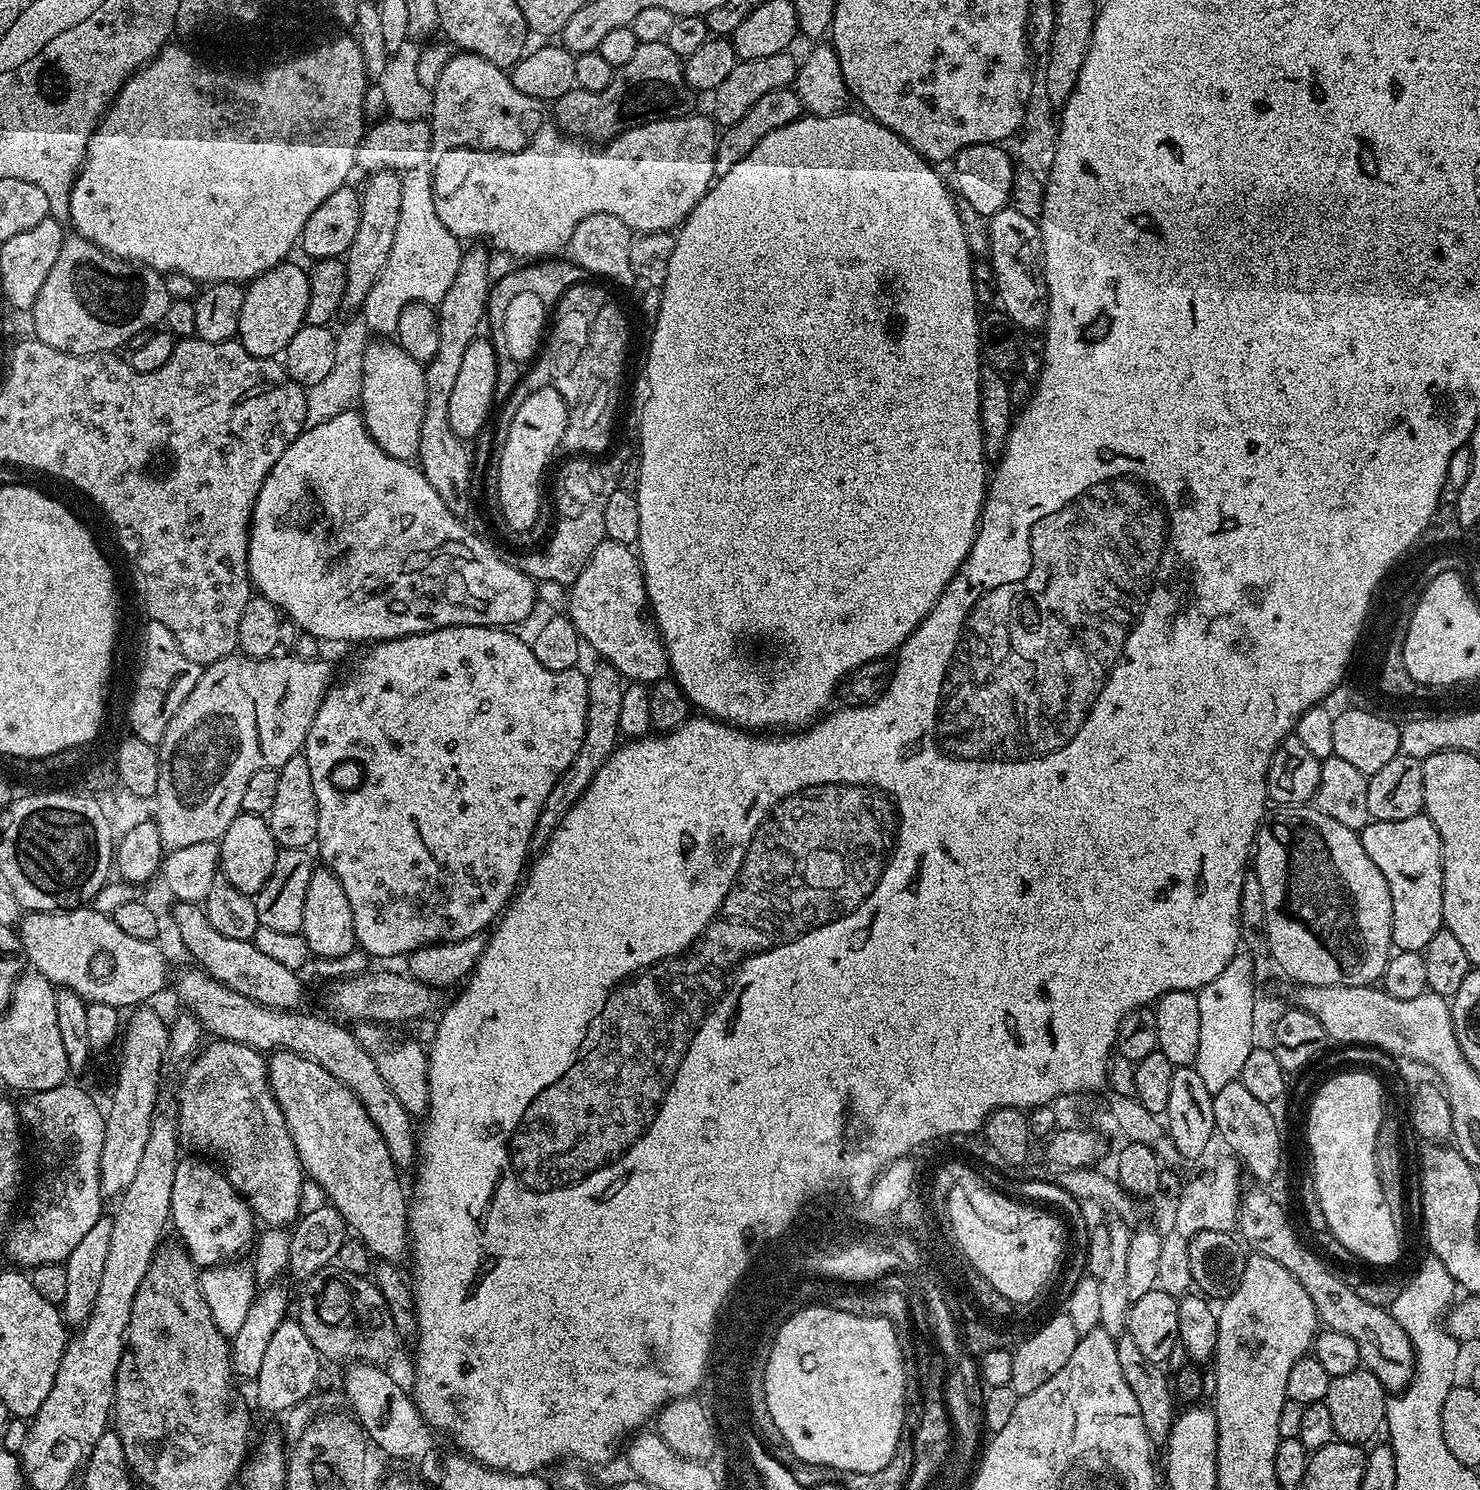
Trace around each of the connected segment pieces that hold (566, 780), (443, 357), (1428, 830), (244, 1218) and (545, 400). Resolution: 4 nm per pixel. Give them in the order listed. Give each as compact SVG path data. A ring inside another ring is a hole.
M607 662L597 663L593 672L587 673L588 678L588 709L586 710L586 730L582 738L582 746L578 746L578 754L574 762L558 778L554 790L550 790L550 798L542 806L542 814L538 814L536 829L532 835L532 848L539 850L548 843L554 830L562 822L562 818L578 802L580 795L588 789L594 774L606 763L609 756L616 751L622 733L618 722L618 713L622 711L622 694L626 684L619 670Z
M472 246L472 248L463 253L460 257L460 265L458 266L458 274L454 274L454 282L450 282L450 290L446 290L446 294L442 297L438 305L438 311L436 313L438 322L438 350L435 351L431 361L424 364L424 381L426 382L426 414L422 414L422 430L418 434L418 454L416 460L418 461L418 467L420 473L427 478L430 482L430 486L434 486L434 490L438 490L438 498L442 498L442 502L446 502L446 506L455 514L455 516L463 517L464 511L468 508L468 491L472 488L472 456L468 453L469 445L465 441L458 438L458 434L454 434L454 426L450 426L450 398L454 391L454 382L458 378L458 374L462 371L462 358L466 355L466 350L470 347L470 342L474 342L480 335L480 327L485 327L486 313L488 311L488 294L490 291L490 279L488 280L488 252L487 247L476 248L480 246Z
M1426 814L1397 820L1372 820L1361 830L1360 841L1366 854L1370 854L1374 866L1382 870L1386 886L1390 886L1393 949L1401 952L1423 952L1430 938L1438 934L1446 911L1446 852L1440 847L1440 835L1434 822Z
M183 1157L176 1164L170 1194L171 1227L174 1230L176 1227L183 1247L200 1270L235 1261L239 1252L253 1247L258 1236L258 1221L252 1207L228 1181L227 1175L217 1165L216 1168L202 1160Z
M547 387L535 391L522 402L518 412L514 414L514 420L510 423L509 433L506 434L506 444L498 449L498 501L501 502L503 523L508 523L516 534L530 531L537 527L536 519L540 516L540 483L544 480L544 471L548 468L548 463L552 460L552 455L560 452L560 443L563 435L570 426L570 407L563 400L558 390Z

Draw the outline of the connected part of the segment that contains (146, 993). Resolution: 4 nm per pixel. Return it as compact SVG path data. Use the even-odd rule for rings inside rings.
M91 906L70 908L66 912L29 912L23 917L23 919L21 919L18 925L18 935L20 937L20 945L24 947L24 955L27 963L31 965L35 971L42 973L53 986L74 990L74 994L78 994L83 1000L89 1002L108 1003L110 1006L119 1010L125 1010L125 1008L128 1008L127 1010L132 1010L137 1006L144 1006L149 1002L152 1002L152 999L154 999L155 996L163 990L164 983L166 983L168 980L168 960L166 957L164 957L163 950L159 948L159 943L150 940L139 940L130 934L126 934L112 920L111 915L96 912Z

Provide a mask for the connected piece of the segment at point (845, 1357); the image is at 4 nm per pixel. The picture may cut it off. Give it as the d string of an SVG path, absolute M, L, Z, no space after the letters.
M822 1303L800 1306L780 1325L773 1338L772 1348L769 1350L769 1358L766 1362L762 1402L768 1407L768 1416L772 1419L777 1434L788 1443L788 1448L797 1456L795 1458L797 1461L837 1467L838 1470L844 1471L882 1470L882 1466L886 1466L886 1462L890 1462L890 1458L894 1458L895 1448L898 1446L904 1428L905 1401L910 1395L908 1376L904 1373L904 1367L906 1367L906 1361L896 1337L896 1329L886 1318L840 1312L838 1309L828 1308L826 1304Z

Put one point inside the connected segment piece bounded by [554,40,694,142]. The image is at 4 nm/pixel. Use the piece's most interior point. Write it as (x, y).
(651, 87)

